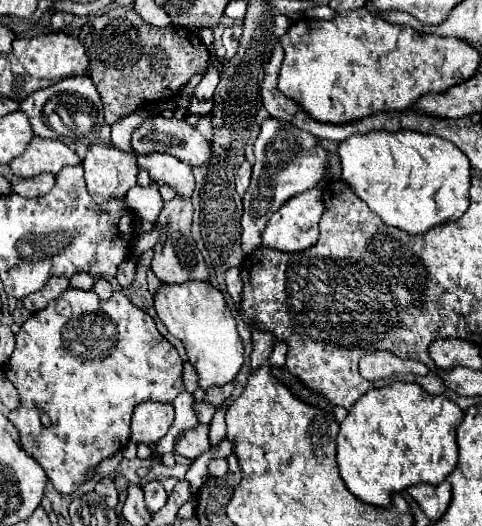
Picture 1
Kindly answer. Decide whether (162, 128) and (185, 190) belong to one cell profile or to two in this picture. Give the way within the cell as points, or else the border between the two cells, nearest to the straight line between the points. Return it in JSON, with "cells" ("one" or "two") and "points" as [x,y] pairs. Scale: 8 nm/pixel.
{"cells":"two","points":[[136,154],[152,152],[171,154],[172,156],[176,156],[176,158],[182,160],[182,162],[189,164],[189,167],[193,167]]}

